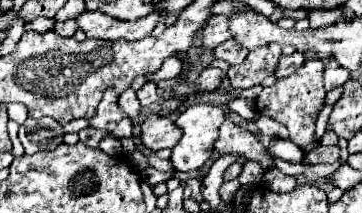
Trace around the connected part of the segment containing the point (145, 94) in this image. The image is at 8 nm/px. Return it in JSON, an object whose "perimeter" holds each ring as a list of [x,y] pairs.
{"perimeter":[[[153,81],[145,83],[145,87],[137,91],[137,97],[139,97],[141,107],[149,107],[151,103],[155,103],[155,101],[159,99],[159,97],[157,97],[157,87],[155,87],[155,83],[153,83]]]}

